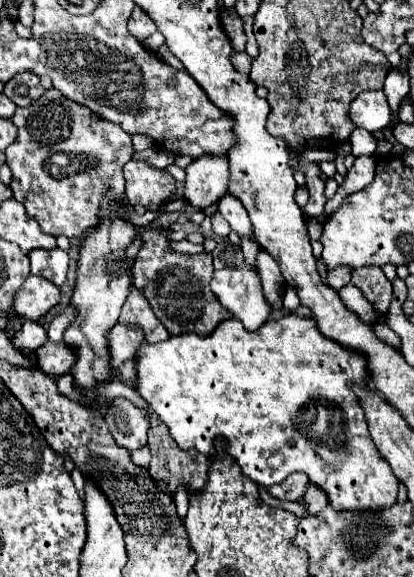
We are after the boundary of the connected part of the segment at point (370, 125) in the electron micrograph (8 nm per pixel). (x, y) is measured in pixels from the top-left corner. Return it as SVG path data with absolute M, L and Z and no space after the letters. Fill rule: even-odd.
M363 91L359 93L349 109L349 117L355 127L369 133L381 131L391 123L391 109L383 91Z

